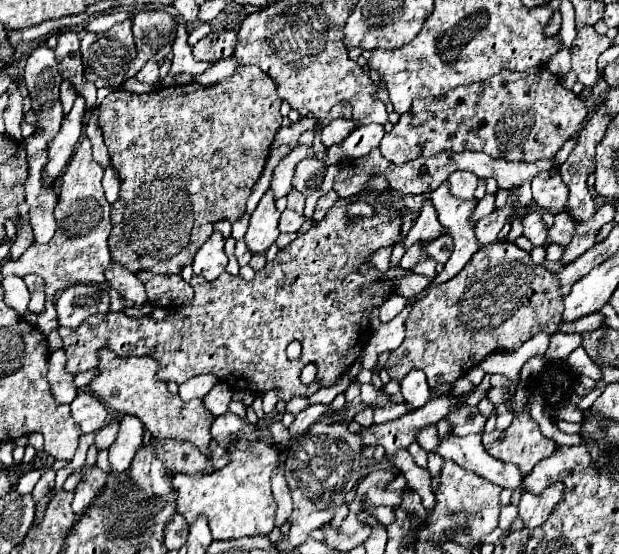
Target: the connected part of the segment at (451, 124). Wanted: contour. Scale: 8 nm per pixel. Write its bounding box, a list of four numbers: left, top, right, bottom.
[379,68,587,164]

